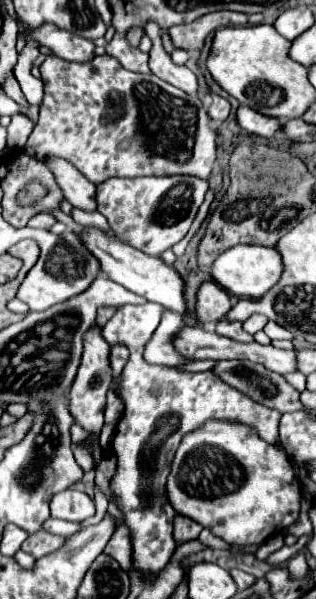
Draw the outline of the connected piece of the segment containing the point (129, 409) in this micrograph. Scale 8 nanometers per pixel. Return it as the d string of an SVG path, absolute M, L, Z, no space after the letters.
M157 303L145 305L123 305L111 317L103 329L105 341L113 345L127 345L131 351L129 361L119 379L119 397L125 403L123 415L117 423L113 439L113 451L117 455L117 473L111 481L115 501L125 515L125 523L131 529L133 541L133 565L145 571L159 571L167 565L173 549L173 525L165 513L167 493L165 481L175 457L177 445L187 433L197 431L207 419L241 421L257 431L257 435L271 445L279 441L279 417L275 409L257 405L251 397L237 393L231 385L225 385L215 373L187 373L167 365L149 365L143 359L143 347L157 329L165 307Z

